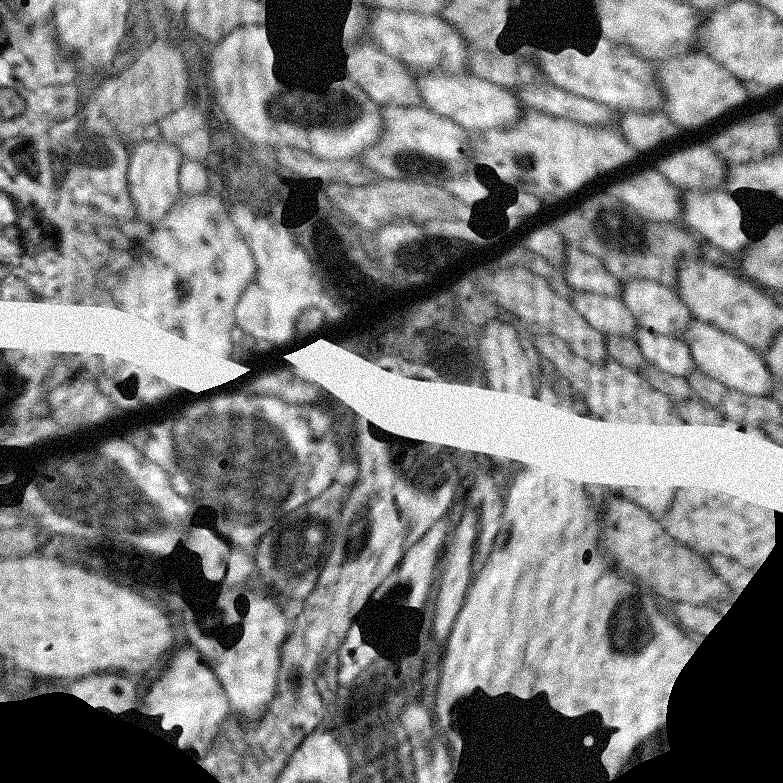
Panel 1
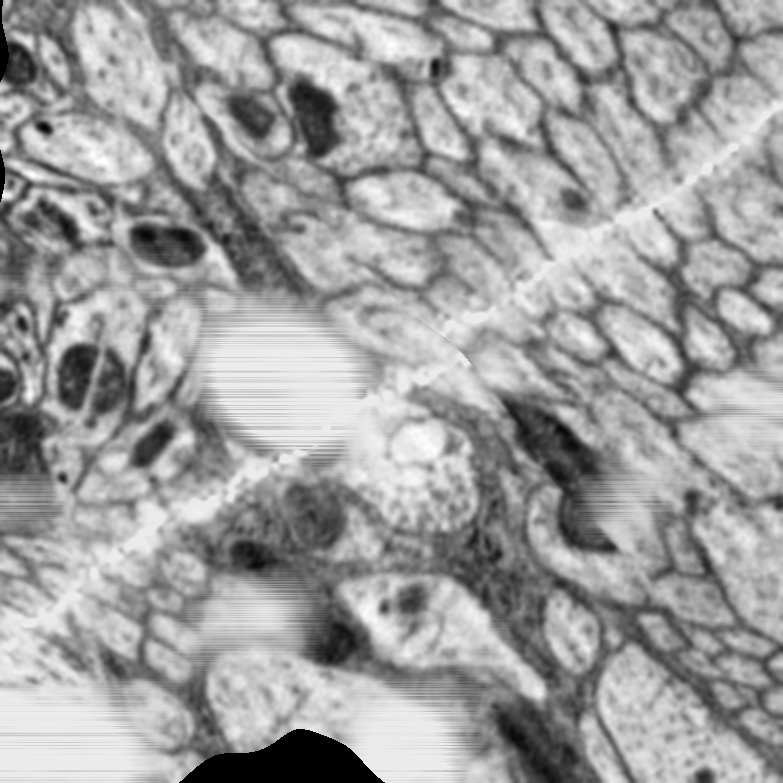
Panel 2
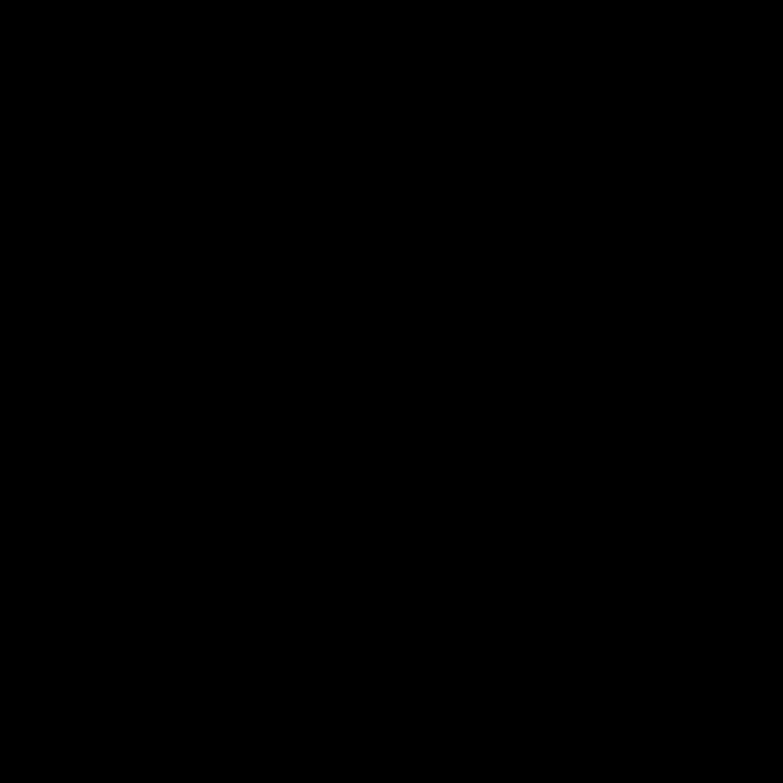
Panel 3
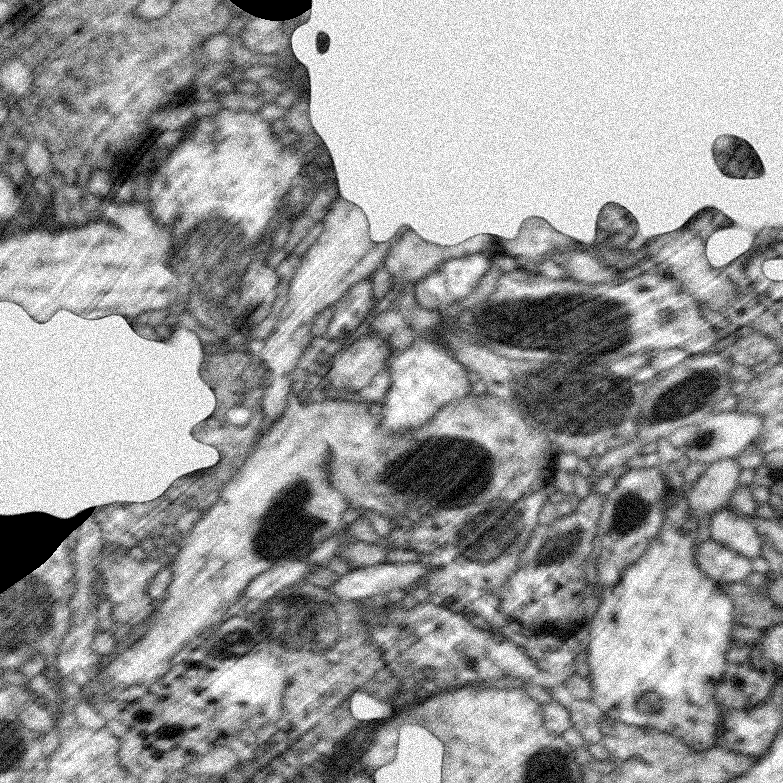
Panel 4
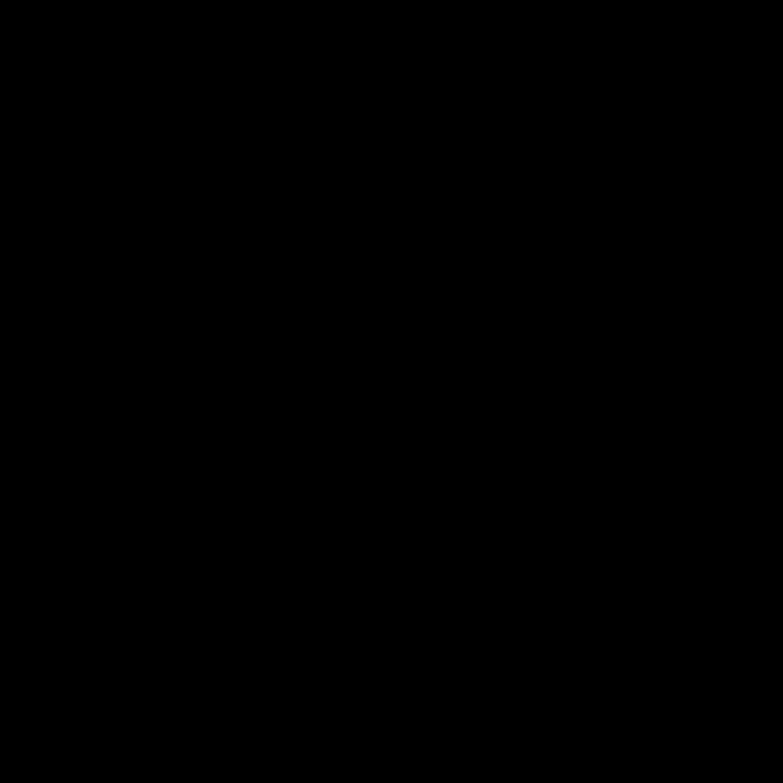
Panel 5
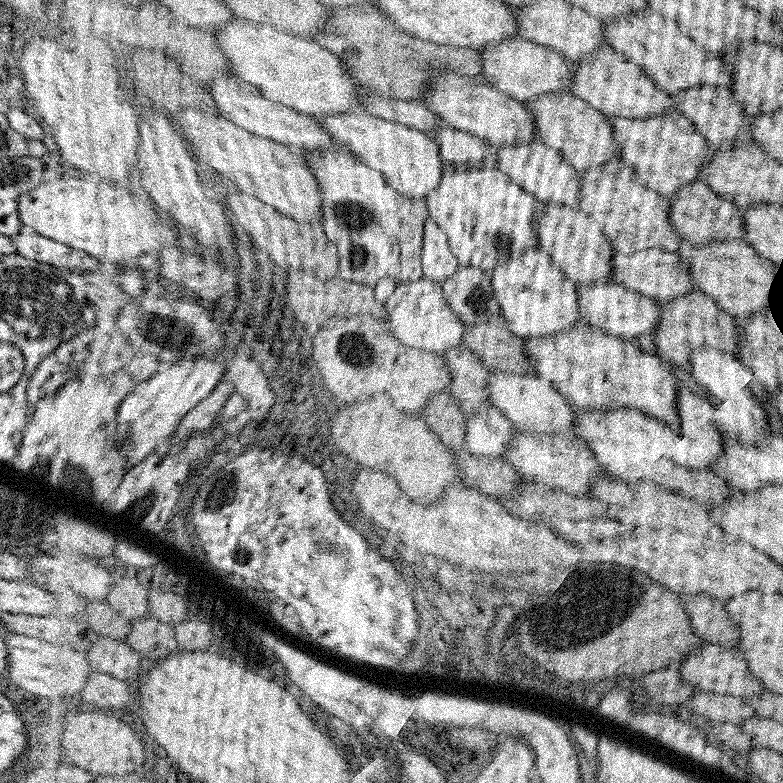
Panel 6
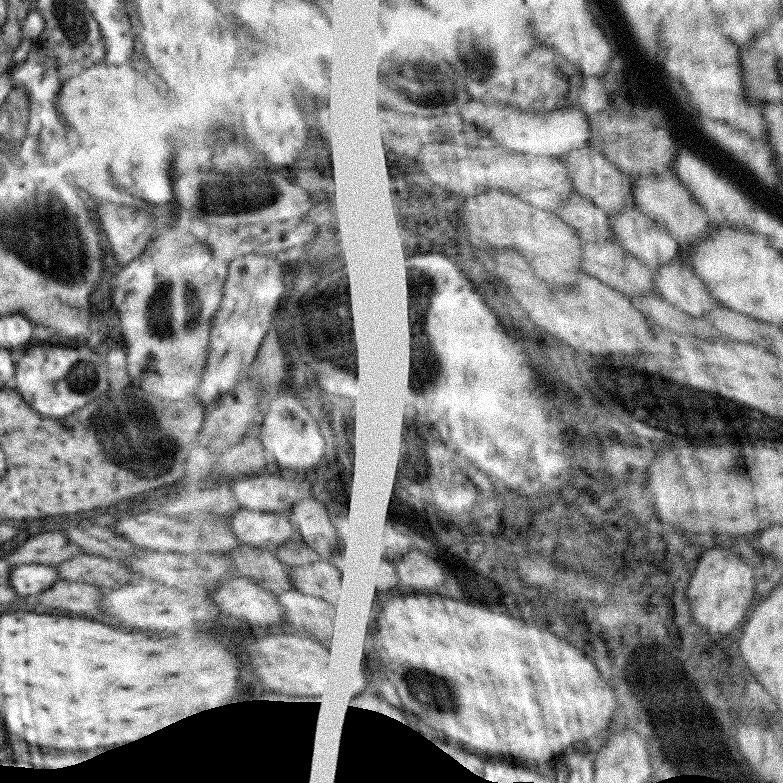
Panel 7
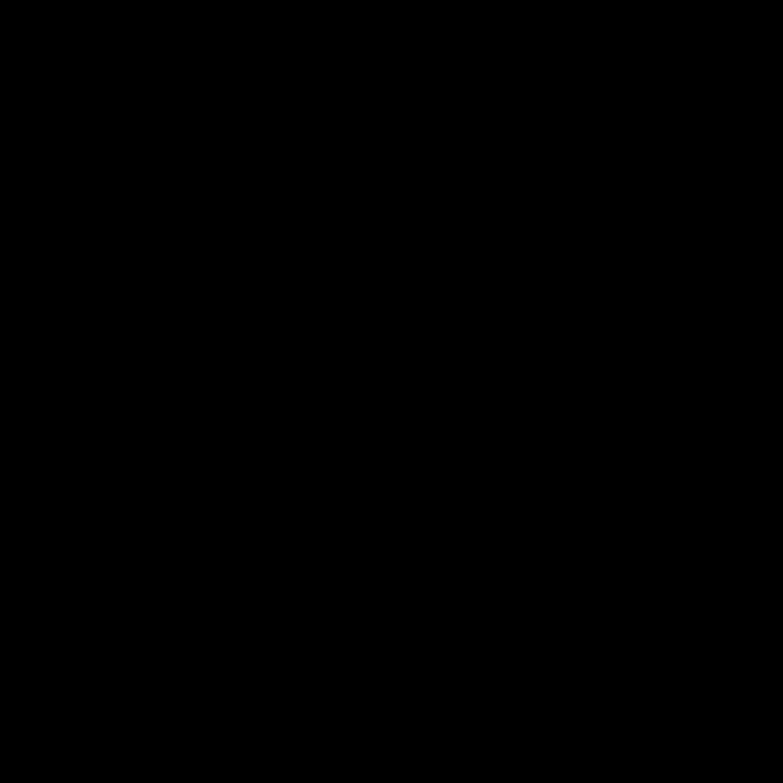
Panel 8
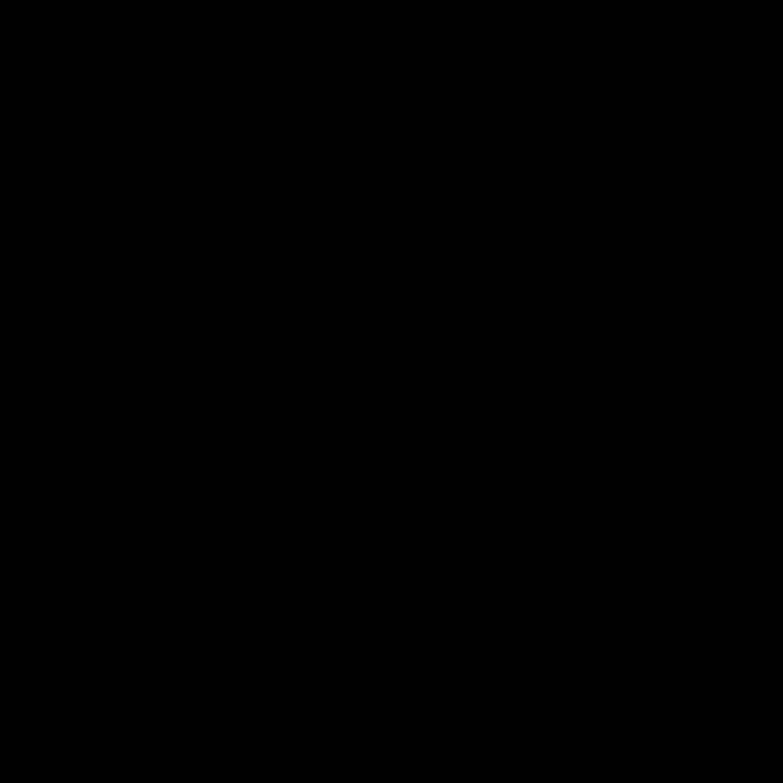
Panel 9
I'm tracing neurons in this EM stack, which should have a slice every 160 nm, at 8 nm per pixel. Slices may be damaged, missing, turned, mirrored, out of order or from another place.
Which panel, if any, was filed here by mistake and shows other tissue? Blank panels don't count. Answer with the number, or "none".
4

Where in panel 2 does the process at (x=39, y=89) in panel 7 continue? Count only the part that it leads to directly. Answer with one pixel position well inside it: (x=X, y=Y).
(x=2, y=116)

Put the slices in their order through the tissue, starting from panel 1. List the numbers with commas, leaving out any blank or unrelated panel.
1, 6, 2, 7

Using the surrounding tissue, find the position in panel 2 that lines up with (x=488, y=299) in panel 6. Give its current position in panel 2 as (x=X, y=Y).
(x=534, y=216)

